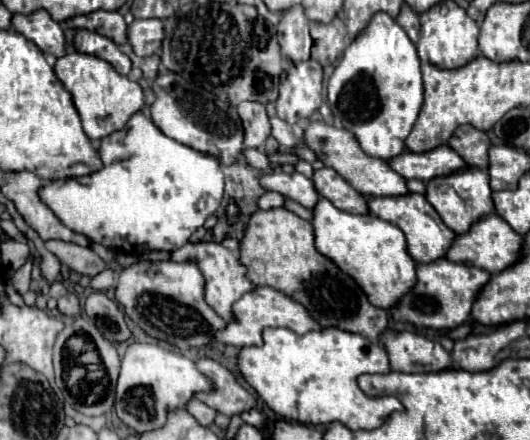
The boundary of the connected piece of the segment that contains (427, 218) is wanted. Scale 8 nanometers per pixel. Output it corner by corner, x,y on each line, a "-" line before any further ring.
407,194
407,196
391,196
391,198
369,198
369,210
379,216
381,220
387,220
395,226
399,226
407,238
407,250
413,256
415,262
435,262
435,258
443,258
449,246
455,242
457,234
449,230
437,210
427,202
423,194

